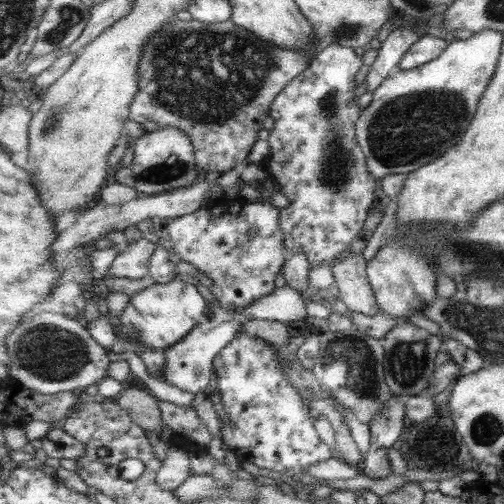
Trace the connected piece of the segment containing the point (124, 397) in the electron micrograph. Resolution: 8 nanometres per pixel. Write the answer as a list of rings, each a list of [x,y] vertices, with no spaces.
[[[126,387],[114,401],[129,411],[132,419],[146,431],[163,432],[167,425],[159,407],[160,400],[151,395],[151,392]]]

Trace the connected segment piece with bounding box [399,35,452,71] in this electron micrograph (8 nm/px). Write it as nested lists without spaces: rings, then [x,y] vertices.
[[[428,35],[410,49],[400,63],[400,70],[413,70],[421,65],[432,63],[443,54],[443,52],[449,48],[449,44],[452,39],[448,36],[441,35],[441,38],[437,39],[437,36]]]

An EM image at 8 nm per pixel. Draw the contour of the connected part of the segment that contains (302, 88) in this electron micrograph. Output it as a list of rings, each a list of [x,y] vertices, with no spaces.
[[[331,44],[316,54],[312,65],[277,96],[272,106],[271,117],[275,122],[269,130],[270,151],[259,164],[269,169],[268,174],[277,180],[280,191],[291,200],[287,208],[280,209],[285,246],[291,255],[305,251],[311,269],[317,263],[334,263],[348,253],[353,240],[365,226],[369,208],[376,202],[376,178],[369,172],[368,161],[356,136],[357,121],[363,112],[355,105],[355,84],[361,80],[361,66],[363,58],[355,48]]]

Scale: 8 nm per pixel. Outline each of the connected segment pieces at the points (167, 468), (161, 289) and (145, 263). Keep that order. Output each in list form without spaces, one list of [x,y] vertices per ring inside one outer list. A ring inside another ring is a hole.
[[[177,445],[169,447],[168,458],[157,474],[157,482],[163,489],[174,492],[191,476],[191,454]]]
[[[182,277],[179,281],[171,281],[167,284],[157,285],[155,282],[141,289],[130,298],[125,312],[123,312],[121,324],[115,322],[111,312],[107,313],[116,335],[127,339],[132,349],[145,345],[153,349],[167,350],[167,347],[181,342],[197,326],[206,319],[205,298],[197,290],[196,282],[190,282],[189,278]]]
[[[145,238],[129,244],[123,252],[117,255],[107,275],[135,280],[151,277],[151,256],[157,250],[157,246],[157,243]]]

